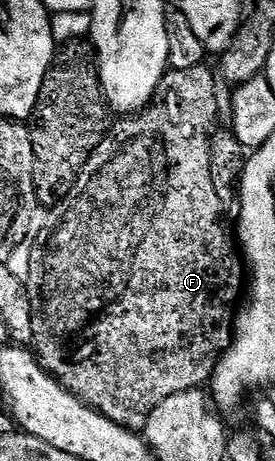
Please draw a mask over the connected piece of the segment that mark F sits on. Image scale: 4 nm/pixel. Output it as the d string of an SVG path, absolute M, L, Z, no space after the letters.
M202 64L182 70L166 69L148 106L132 116L122 117L121 123L118 126L116 123L106 133L105 139L95 148L87 164L81 169L81 175L77 177L73 191L56 206L57 223L54 221L48 227L28 259L30 262L27 289L33 305L31 346L37 361L80 402L85 403L92 410L97 410L107 420L134 432L144 431L151 412L155 412L155 408L159 408L159 404L163 404L167 396L204 387L210 381L218 364L219 355L230 341L231 323L238 309L237 297L241 294L243 262L238 255L238 259L233 255L234 243L231 241L230 231L228 234L224 224L221 223L221 194L217 191L216 180L213 179L215 171L211 164L209 147L209 139L218 125L217 82L219 83L219 80L207 67L208 65Z

